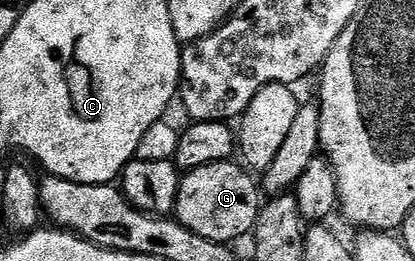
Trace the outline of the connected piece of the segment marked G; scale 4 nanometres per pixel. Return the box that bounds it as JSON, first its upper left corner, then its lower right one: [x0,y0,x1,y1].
[174,160,261,245]

